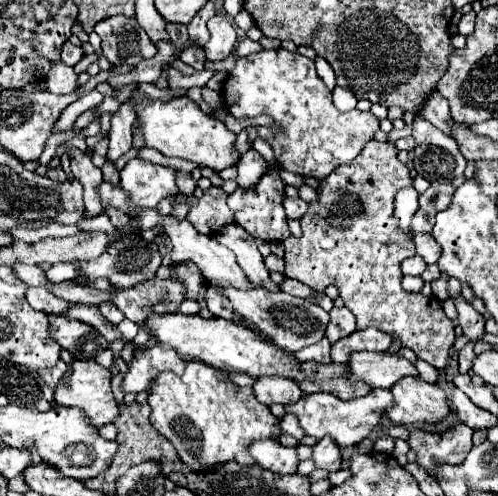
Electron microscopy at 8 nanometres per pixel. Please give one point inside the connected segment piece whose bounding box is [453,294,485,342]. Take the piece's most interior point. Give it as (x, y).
(471, 322)

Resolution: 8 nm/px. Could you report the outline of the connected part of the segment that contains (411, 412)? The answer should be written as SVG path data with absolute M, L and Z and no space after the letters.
M407 376L389 390L393 394L393 406L389 406L385 414L393 424L437 422L449 414L447 396L437 384Z

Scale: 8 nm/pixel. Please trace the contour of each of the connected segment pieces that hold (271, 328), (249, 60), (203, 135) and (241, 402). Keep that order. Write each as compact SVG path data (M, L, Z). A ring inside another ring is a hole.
M251 284L247 290L239 290L239 288L231 288L231 286L227 286L227 288L217 286L217 290L231 300L233 310L241 318L249 320L263 338L269 338L271 342L275 342L275 346L279 346L281 350L297 352L305 346L315 344L317 340L321 340L325 336L325 326L329 322L329 314L321 306L311 304L303 298L295 298L285 292L269 292L255 284Z
M283 48L263 50L239 58L237 66L233 68L233 72L229 74L223 86L223 98L225 98L227 112L233 114L235 118L255 118L259 114L269 114L271 118L281 122L285 126L283 134L275 136L269 128L257 128L257 134L273 148L281 168L301 176L313 176L317 180L329 176L337 166L351 162L363 150L363 146L373 138L375 130L379 130L379 120L371 112L359 112L359 110L339 112L331 102L331 90L317 76L313 60L297 52L287 52Z
M133 94L129 98L135 114L137 114L137 132L143 136L147 148L159 150L169 158L191 160L199 166L207 166L213 170L223 170L233 166L237 160L233 158L233 142L235 134L225 128L213 116L207 116L193 100L189 98L173 98L173 100L153 100L147 94Z
M189 360L181 376L171 370L159 374L149 388L147 402L151 406L151 424L171 440L179 458L197 472L231 460L253 464L247 446L253 440L279 434L279 420L271 414L269 406L257 402L251 386L241 388L225 372L197 360Z

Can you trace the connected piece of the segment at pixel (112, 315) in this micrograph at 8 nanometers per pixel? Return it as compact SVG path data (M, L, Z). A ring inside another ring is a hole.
M103 302L103 304L99 304L99 310L101 310L101 314L111 322L111 324L119 324L125 316L111 304L111 302Z

